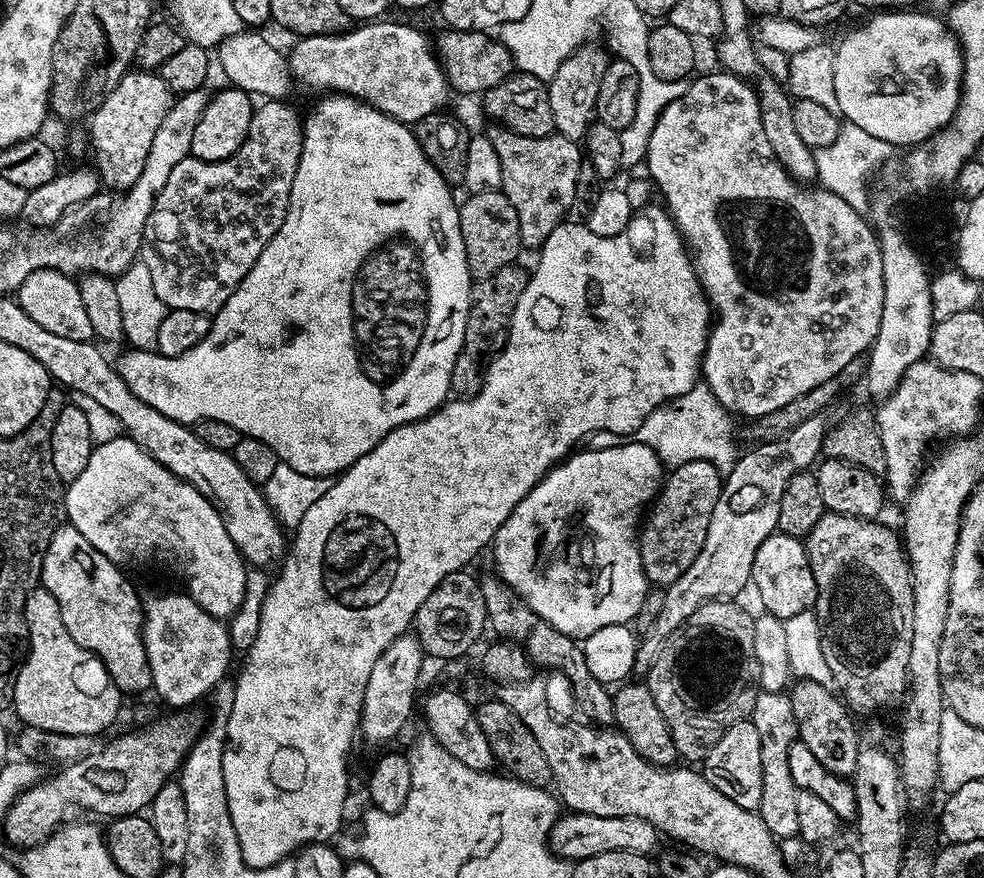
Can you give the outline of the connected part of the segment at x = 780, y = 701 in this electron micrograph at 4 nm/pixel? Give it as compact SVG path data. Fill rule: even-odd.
M787 691L766 692L756 695L751 717L754 730L762 741L762 802L759 814L762 822L771 830L773 836L781 841L799 837L798 828L798 794L794 778L790 778L790 748L800 735L798 722L794 718L792 697Z

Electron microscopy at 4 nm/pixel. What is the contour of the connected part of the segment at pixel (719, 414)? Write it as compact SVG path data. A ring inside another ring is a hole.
M698 384L686 394L656 407L632 438L635 443L650 446L658 454L660 462L669 469L686 462L708 460L717 468L726 470L738 458L732 420L733 415L714 398L708 386Z

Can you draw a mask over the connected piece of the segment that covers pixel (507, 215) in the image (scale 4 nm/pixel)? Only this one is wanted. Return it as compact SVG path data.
M503 191L474 192L467 197L469 200L459 205L460 229L462 230L462 246L466 246L466 262L473 281L490 278L490 274L498 274L502 266L517 263L516 255L522 252L520 243L520 223L514 206L510 206L510 198L506 198Z

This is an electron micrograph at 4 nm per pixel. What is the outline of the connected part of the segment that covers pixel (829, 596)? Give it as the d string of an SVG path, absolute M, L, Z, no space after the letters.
M825 511L806 538L810 570L814 570L816 607L820 623L822 654L839 695L853 713L892 708L905 699L908 686L910 648L914 642L914 590L912 569L902 540L881 521Z

